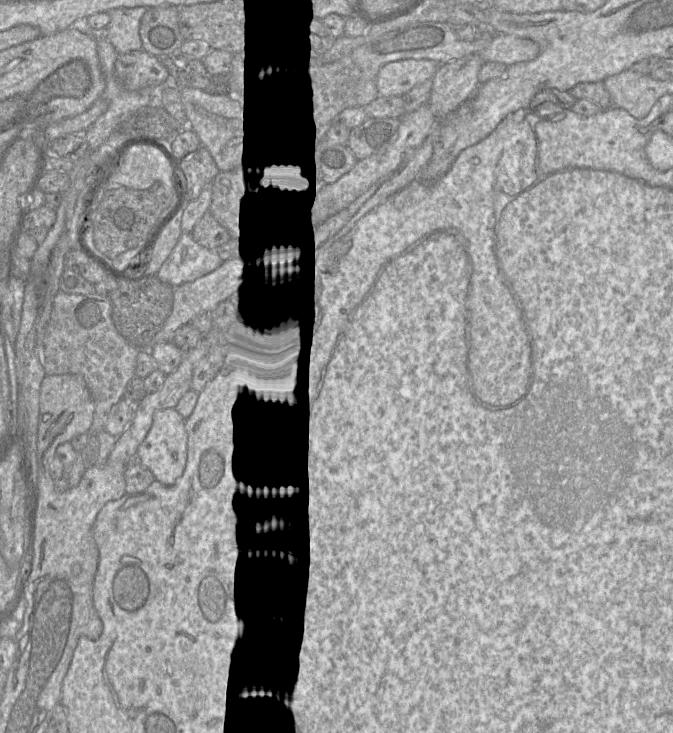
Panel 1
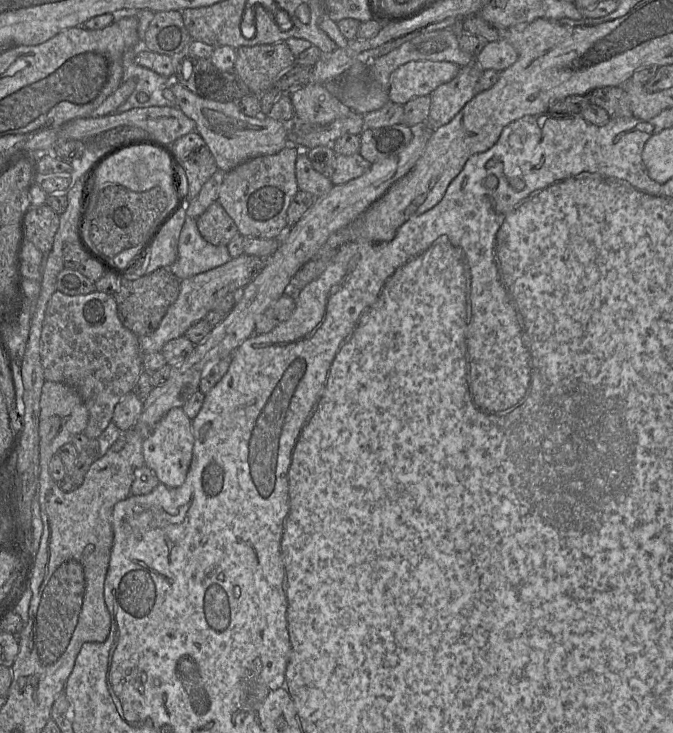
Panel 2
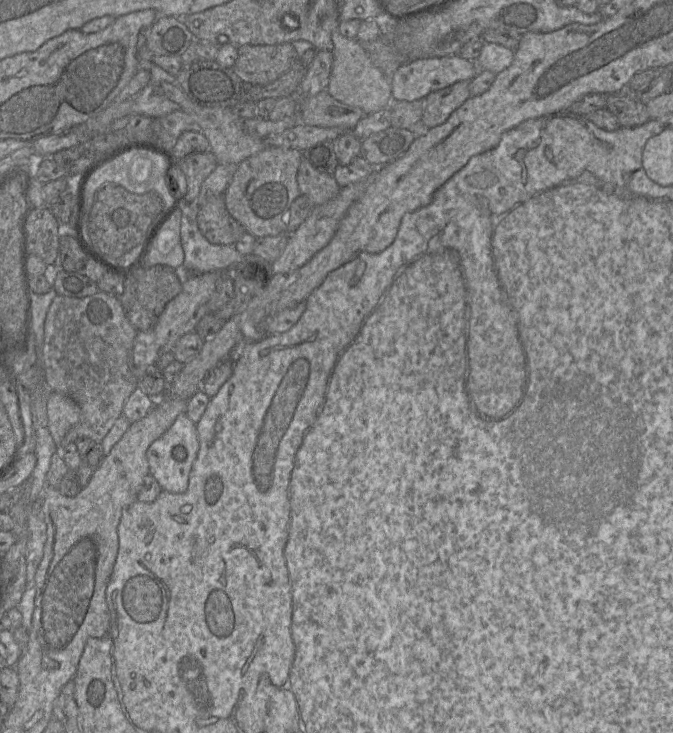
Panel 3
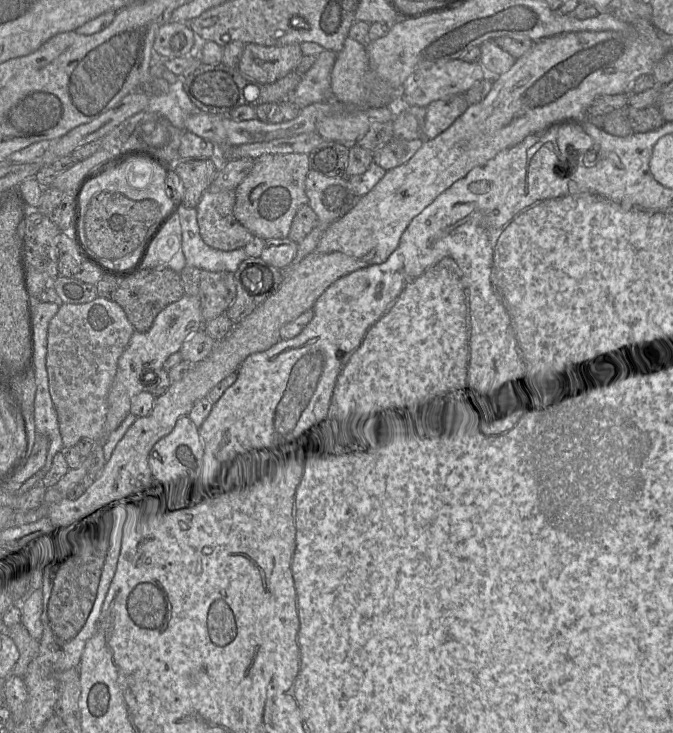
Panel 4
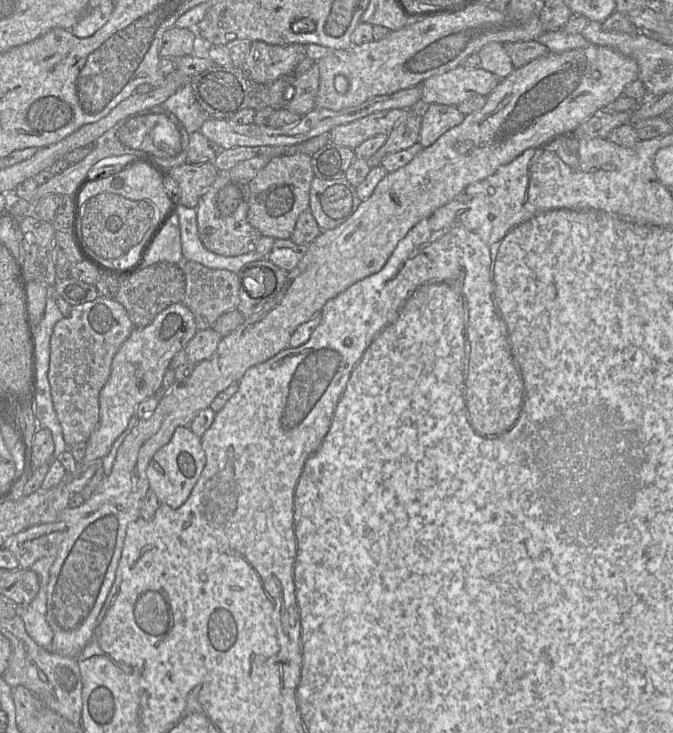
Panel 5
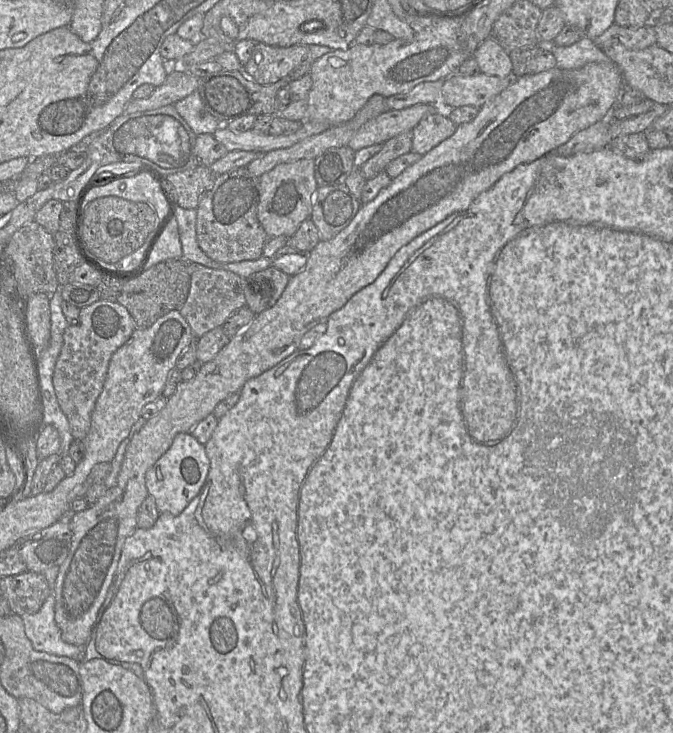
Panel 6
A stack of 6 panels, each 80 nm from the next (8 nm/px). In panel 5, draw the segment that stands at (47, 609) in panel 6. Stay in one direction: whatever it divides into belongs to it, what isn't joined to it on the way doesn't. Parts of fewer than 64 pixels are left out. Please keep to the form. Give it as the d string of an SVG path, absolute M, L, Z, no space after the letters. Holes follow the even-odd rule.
M40 587L34 600L19 609L28 635L44 649L51 650L53 631L46 620L47 587Z

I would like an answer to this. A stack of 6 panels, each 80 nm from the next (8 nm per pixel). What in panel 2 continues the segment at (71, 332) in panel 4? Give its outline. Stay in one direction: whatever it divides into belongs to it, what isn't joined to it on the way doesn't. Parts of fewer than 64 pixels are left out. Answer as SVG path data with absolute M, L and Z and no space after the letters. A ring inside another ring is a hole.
M56 290L45 312L40 339L40 358L45 381L60 382L74 388L81 396L89 413L84 434L93 439L112 422L115 406L131 392L142 372L142 351L138 337L121 323L113 295L94 291L86 295L67 295Z

